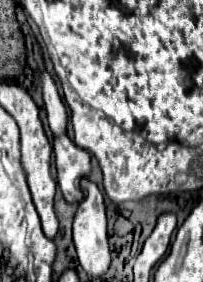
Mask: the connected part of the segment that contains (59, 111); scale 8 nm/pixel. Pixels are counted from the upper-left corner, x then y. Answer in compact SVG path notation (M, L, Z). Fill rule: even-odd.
M47 69L43 71L41 83L43 83L43 101L45 101L45 109L47 109L49 127L53 133L63 133L67 127L67 109L57 91L57 85Z

